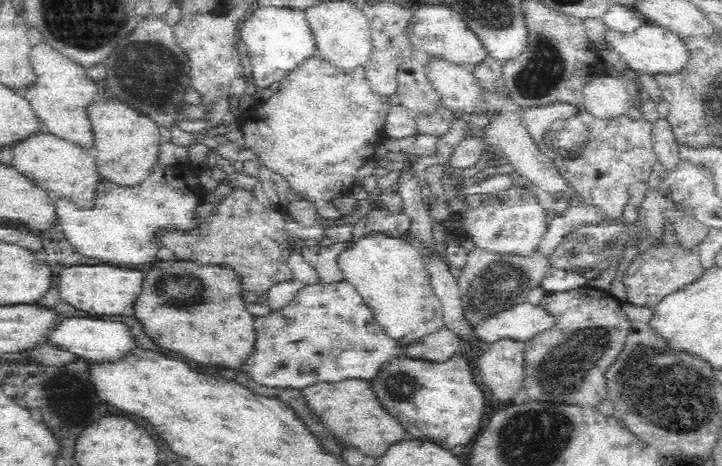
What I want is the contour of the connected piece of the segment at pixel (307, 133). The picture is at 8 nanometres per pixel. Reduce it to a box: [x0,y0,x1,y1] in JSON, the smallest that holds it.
[241,55,391,203]

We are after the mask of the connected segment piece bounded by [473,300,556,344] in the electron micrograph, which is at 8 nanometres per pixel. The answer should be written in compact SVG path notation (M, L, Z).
M526 302L517 304L490 320L481 322L474 330L474 336L492 344L502 339L512 339L521 343L534 338L541 332L556 326L556 319L540 305Z

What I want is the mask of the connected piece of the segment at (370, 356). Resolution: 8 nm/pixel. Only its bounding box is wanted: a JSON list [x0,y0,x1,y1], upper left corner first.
[245,282,400,394]

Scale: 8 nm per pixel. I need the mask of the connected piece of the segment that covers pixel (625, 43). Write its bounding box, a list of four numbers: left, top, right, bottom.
[605,21,690,77]

